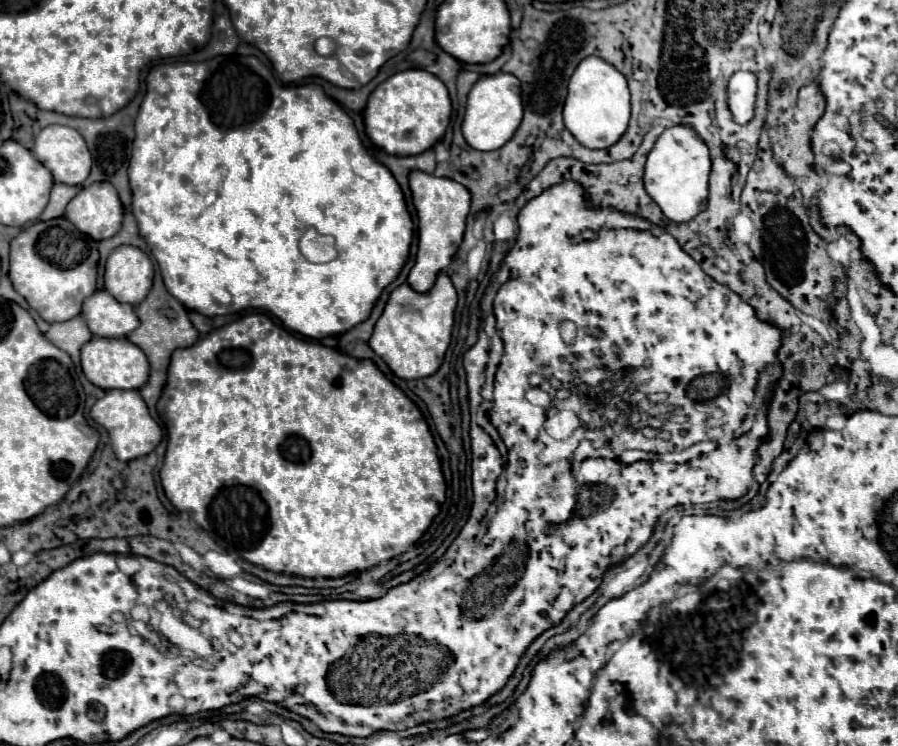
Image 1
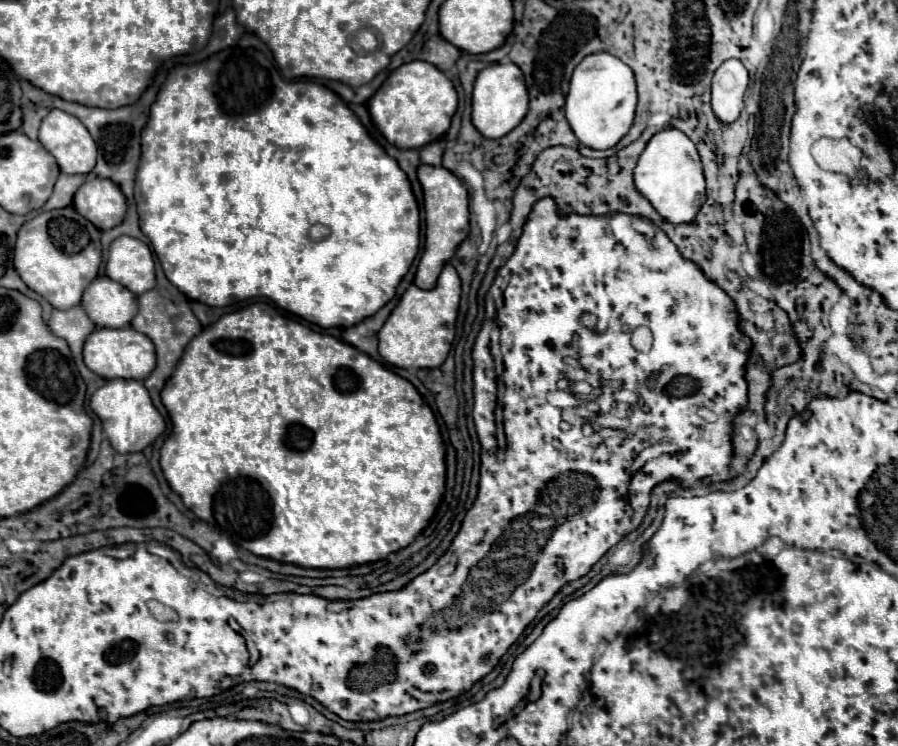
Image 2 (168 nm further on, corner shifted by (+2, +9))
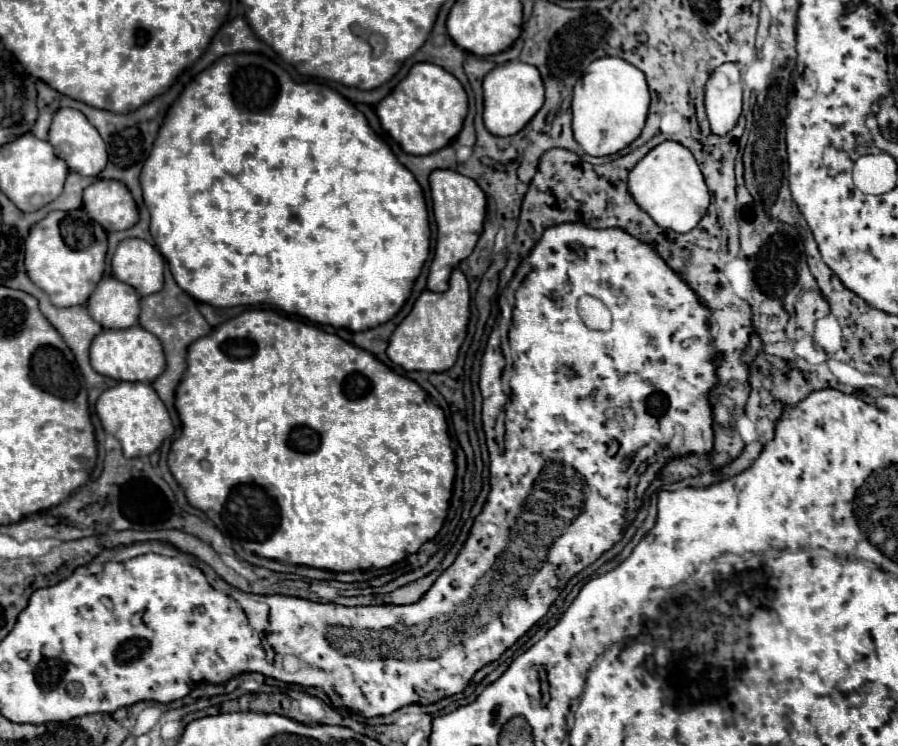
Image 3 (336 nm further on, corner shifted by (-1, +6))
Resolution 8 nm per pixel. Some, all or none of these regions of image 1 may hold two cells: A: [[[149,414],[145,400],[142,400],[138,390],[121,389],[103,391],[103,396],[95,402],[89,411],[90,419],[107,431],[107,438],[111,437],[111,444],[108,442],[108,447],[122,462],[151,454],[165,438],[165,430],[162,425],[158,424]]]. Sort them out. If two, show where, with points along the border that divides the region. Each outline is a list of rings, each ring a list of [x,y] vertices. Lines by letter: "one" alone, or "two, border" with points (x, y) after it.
A: one

